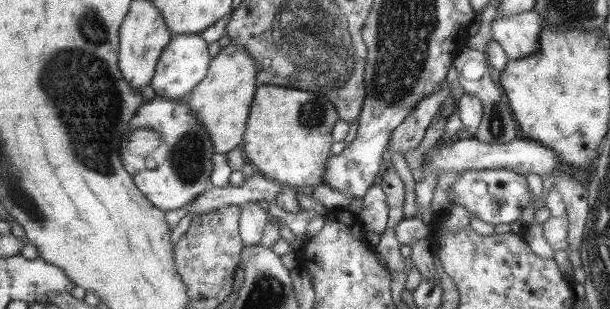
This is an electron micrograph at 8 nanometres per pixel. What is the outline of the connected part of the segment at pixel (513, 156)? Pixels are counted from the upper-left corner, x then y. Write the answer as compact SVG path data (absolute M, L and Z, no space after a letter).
M476 137L469 139L461 139L456 143L449 145L442 145L437 151L435 147L433 152L430 152L432 167L427 166L424 161L422 167L424 169L424 176L428 171L432 171L433 175L439 178L443 172L457 172L472 170L489 170L489 169L507 169L519 174L538 174L545 178L548 172L555 170L555 166L561 162L559 155L544 144L537 142L535 139L524 137L522 139L515 139L509 144L489 144L481 142Z

